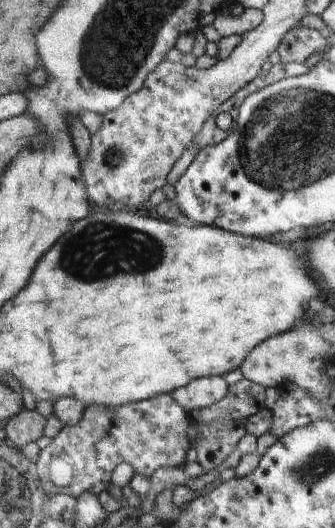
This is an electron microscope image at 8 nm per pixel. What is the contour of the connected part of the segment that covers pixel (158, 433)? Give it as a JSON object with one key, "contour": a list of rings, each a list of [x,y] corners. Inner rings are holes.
{"contour":[[[170,394],[159,396],[120,406],[88,406],[85,407],[78,424],[63,428],[52,438],[46,448],[40,449],[35,462],[42,490],[48,496],[54,494],[72,494],[78,498],[84,492],[107,490],[111,482],[111,474],[120,463],[128,463],[136,474],[150,476],[158,468],[184,464],[184,440],[186,438],[188,418],[186,412]],[[63,458],[71,464],[73,476],[64,487],[58,487],[50,479],[50,461]]]}

